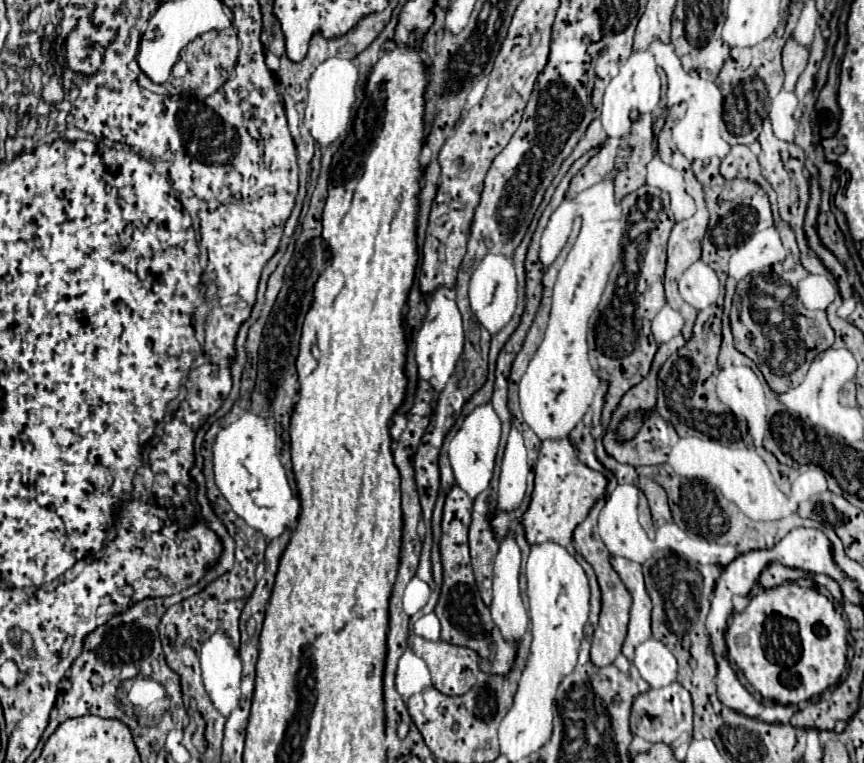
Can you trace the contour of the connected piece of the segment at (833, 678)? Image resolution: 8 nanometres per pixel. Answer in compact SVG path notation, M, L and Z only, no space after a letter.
M782 583L752 597L750 605L732 617L726 645L730 659L764 699L798 705L840 681L846 669L848 627L826 595L796 583Z

